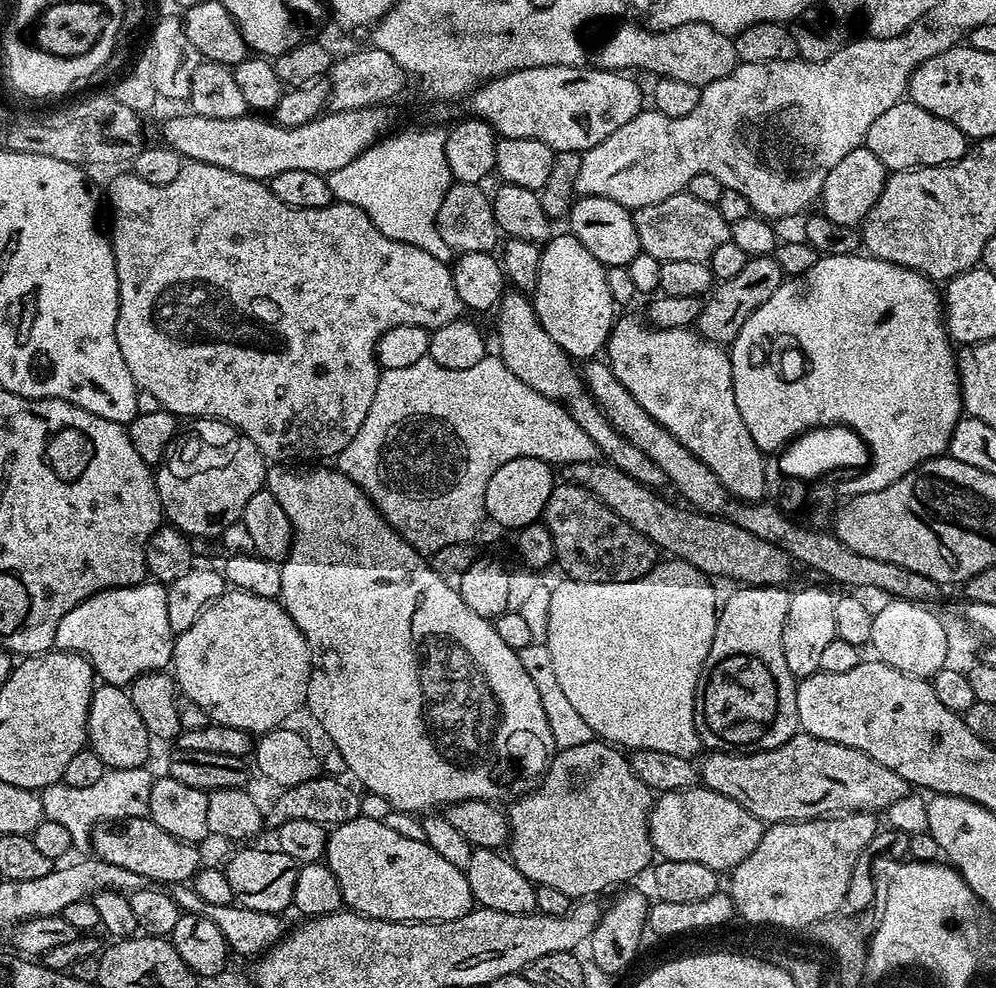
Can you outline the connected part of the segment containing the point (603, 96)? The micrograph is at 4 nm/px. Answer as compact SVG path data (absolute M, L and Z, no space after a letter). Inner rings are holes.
M534 66L518 68L514 72L506 72L475 89L471 93L471 115L484 121L496 131L500 138L534 138L538 142L546 142L552 151L557 152L589 152L598 142L610 138L614 130L622 130L626 122L630 122L642 111L646 104L646 96L631 80L631 75L623 72L607 72L605 68L595 66Z

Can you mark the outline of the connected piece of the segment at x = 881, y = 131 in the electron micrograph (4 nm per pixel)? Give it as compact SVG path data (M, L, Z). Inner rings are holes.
M901 102L890 106L886 114L874 118L870 130L866 134L864 144L884 164L885 169L892 172L905 172L907 168L933 168L939 164L952 164L962 158L970 147L969 137L954 126L954 122L946 122L946 118L938 118L930 110L922 110L922 106L911 102Z

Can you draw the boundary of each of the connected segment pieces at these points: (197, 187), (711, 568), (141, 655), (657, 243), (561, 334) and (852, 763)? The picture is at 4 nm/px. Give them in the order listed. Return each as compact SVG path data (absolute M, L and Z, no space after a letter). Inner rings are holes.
M181 163L178 178L174 178L174 182L166 182L166 186L154 186L150 182L142 182L142 178L138 178L135 172L131 170L124 171L121 176L114 177L108 184L108 200L112 203L112 232L110 231L110 239L112 241L112 253L116 259L116 277L118 278L118 294L120 295L118 318L116 319L118 350L122 350L122 358L126 358L126 366L134 378L137 389L154 394L158 398L163 411L170 412L177 418L188 416L184 418L225 420L227 424L237 428L243 436L250 438L250 442L254 442L254 446L258 446L258 450L264 456L265 461L324 462L327 461L324 460L327 456L329 458L339 456L342 450L346 450L346 446L354 438L354 434L358 434L358 430L362 430L362 422L366 422L366 413L370 410L370 402L374 402L374 390L378 390L378 382L382 371L379 362L376 361L376 343L380 341L382 334L386 334L386 330L390 330L394 326L406 326L407 324L422 326L429 330L438 326L446 326L446 322L461 319L462 313L465 311L466 307L454 288L452 269L445 261L434 258L432 254L426 254L424 250L418 250L416 246L410 246L406 242L386 238L386 234L382 234L382 230L378 230L378 226L374 226L374 222L370 222L368 215L358 206L339 202L327 204L318 210L302 210L294 206L286 206L286 202L278 202L278 198L274 198L271 187L265 181L246 178L242 174L234 174L234 170L222 170L222 166L214 166L213 164Z
M591 460L569 464L566 472L571 483L594 493L610 510L614 510L614 514L618 514L618 518L630 522L638 534L655 544L661 553L668 552L664 554L685 560L709 578L725 576L728 580L737 580L735 583L740 586L784 586L789 583L787 580L794 569L792 557L778 550L778 546L766 542L766 538L758 538L758 534L742 530L742 526L733 520L710 516L687 507L675 508L670 501L660 497L659 491L637 484L634 478L622 474L622 470L607 462Z
M159 582L107 588L86 598L62 622L58 622L55 647L77 652L92 664L92 671L103 683L130 686L147 672L159 672L172 663L174 634L166 614L167 587Z
M686 190L632 212L634 230L638 230L641 252L661 262L707 262L722 242L731 240L732 225L722 218L714 204L694 198Z
M571 234L553 235L540 249L538 286L530 296L538 322L542 322L542 330L546 330L568 356L580 362L605 351L618 312L610 298L604 270L598 258Z
M803 730L796 733L790 742L765 752L717 752L707 753L704 761L699 761L698 776L703 787L714 790L750 810L754 818L764 821L765 825L785 824L791 820L819 820L833 814L846 812L879 813L886 810L898 798L909 795L910 786L894 770L882 766L882 762L874 762L870 754L862 750L854 750L850 746L842 746L838 742L819 740Z

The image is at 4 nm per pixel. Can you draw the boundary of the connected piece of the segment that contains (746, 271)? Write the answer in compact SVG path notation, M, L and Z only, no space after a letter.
M775 255L749 258L735 278L719 281L707 293L695 327L707 340L721 346L731 345L738 338L738 330L746 326L746 318L750 318L750 314L758 310L758 306L762 306L762 302L766 302L770 294L774 294L774 290L784 284L785 279L784 271L778 266Z

